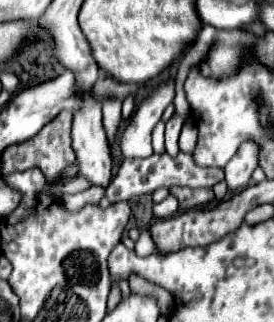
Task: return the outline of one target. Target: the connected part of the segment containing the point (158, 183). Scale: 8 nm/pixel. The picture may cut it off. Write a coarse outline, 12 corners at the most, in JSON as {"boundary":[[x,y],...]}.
{"boundary":[[189,153],[123,157],[107,199],[129,201],[159,187],[213,187],[221,169]]}

